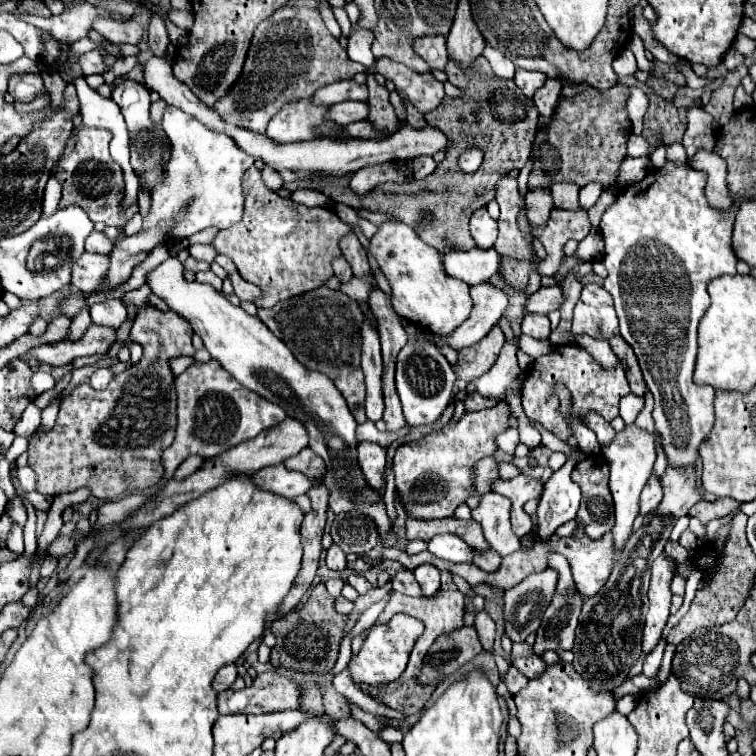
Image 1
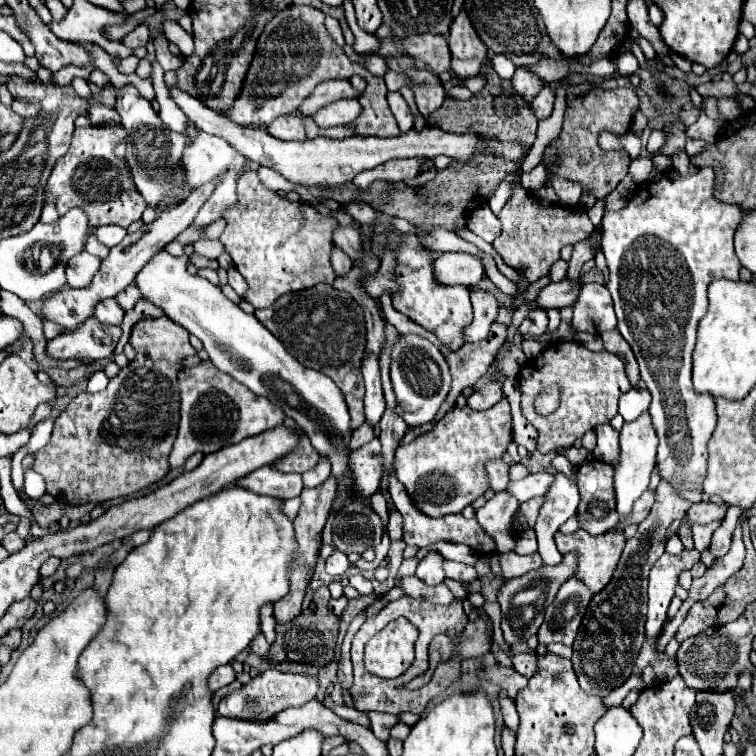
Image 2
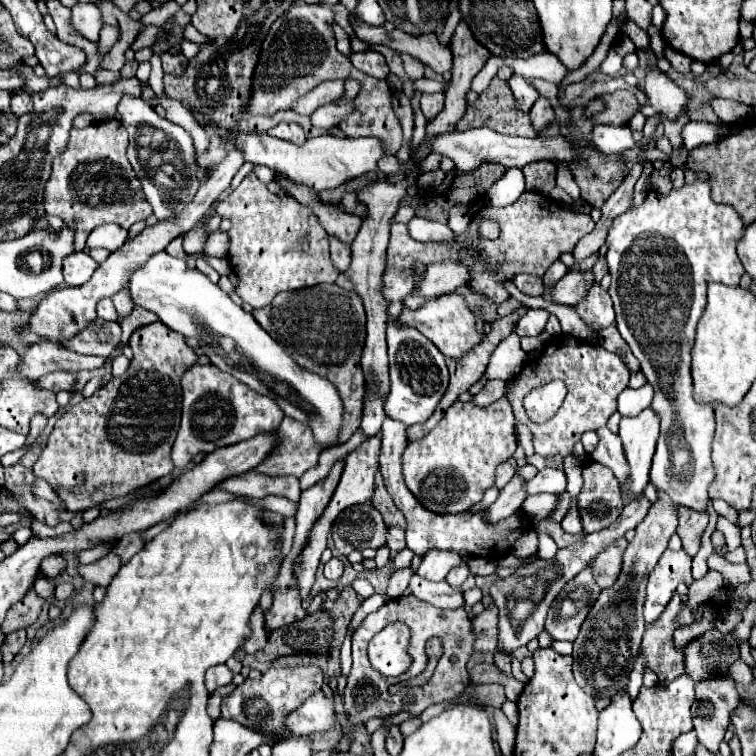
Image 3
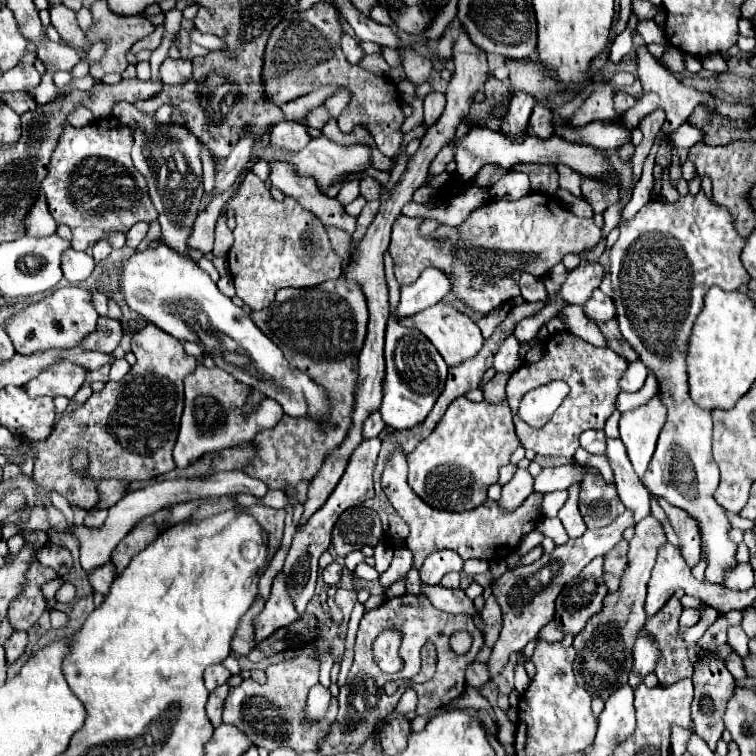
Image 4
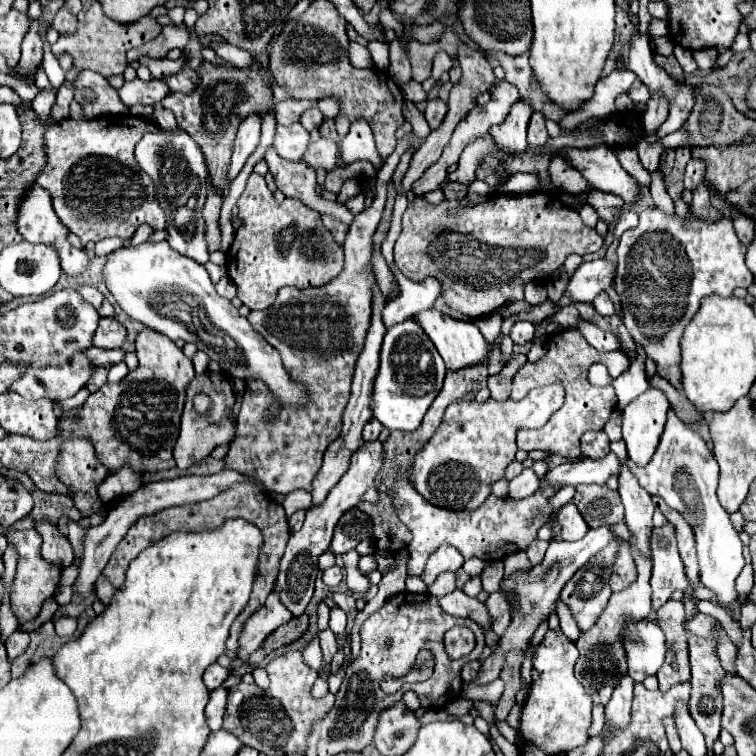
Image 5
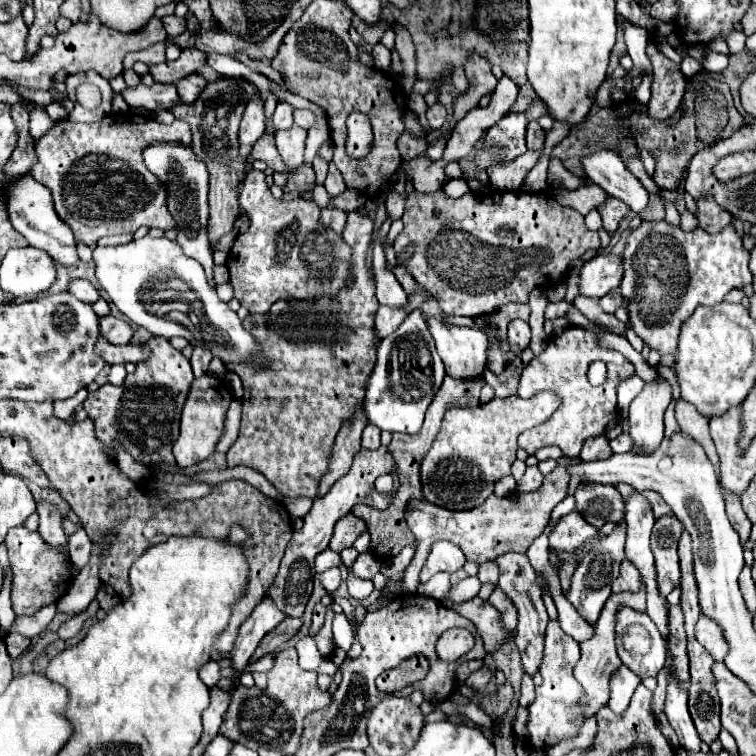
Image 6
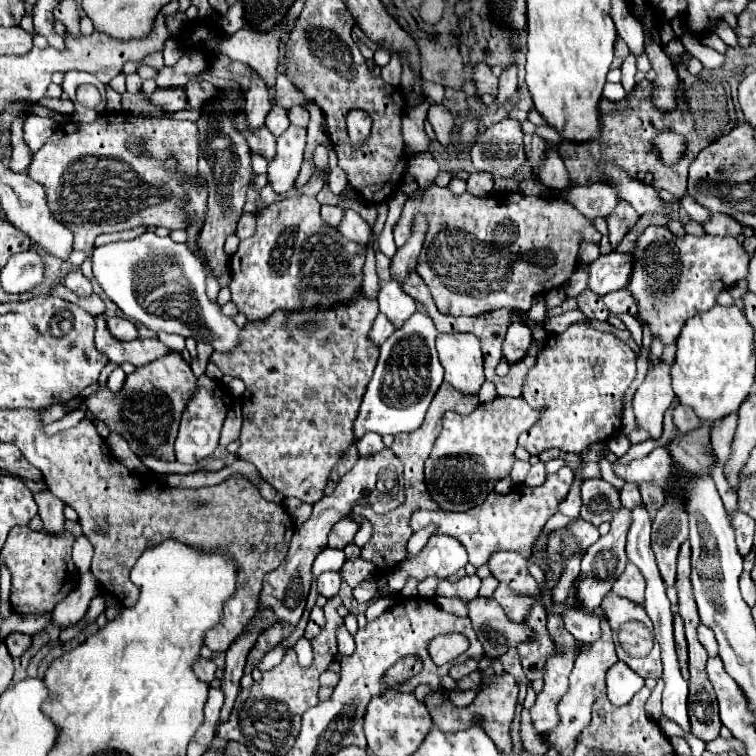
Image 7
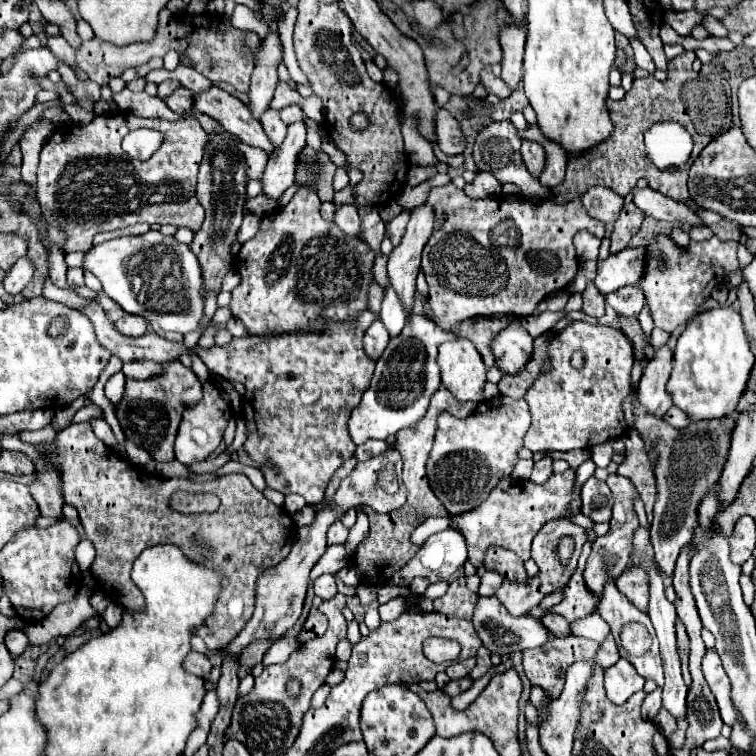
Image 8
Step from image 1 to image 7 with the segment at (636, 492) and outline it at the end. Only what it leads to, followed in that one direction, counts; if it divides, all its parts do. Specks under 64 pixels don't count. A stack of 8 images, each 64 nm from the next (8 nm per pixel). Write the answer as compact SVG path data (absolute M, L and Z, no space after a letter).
M660 360L648 368L646 380L640 384L632 402L638 428L650 432L650 438L658 440L662 436L664 412L672 402L674 392L670 386L670 364Z

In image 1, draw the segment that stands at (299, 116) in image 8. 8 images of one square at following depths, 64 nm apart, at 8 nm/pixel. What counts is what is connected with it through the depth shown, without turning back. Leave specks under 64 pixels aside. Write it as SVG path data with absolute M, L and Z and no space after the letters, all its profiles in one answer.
M340 102L340 104L332 104L324 116L324 120L334 122L334 124L350 124L350 122L358 122L364 120L368 114L368 104L366 102Z

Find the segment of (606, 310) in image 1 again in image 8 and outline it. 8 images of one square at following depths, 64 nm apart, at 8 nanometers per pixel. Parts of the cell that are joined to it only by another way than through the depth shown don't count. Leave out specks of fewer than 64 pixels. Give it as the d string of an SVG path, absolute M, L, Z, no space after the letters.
M634 284L634 286L624 286L624 288L608 294L608 296L606 296L606 302L608 302L618 314L638 316L640 310L644 308L646 296L644 296L644 290L640 288L640 284Z

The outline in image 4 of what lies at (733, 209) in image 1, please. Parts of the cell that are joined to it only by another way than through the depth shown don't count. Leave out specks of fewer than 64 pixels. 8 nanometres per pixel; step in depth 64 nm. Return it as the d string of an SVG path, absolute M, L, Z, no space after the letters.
M704 192L698 196L682 196L676 204L648 202L640 208L634 220L624 222L620 230L618 242L610 250L610 278L614 290L616 318L620 322L622 336L636 348L642 362L654 370L660 386L660 398L668 408L668 420L660 432L656 452L650 460L646 474L642 476L642 484L648 488L652 496L664 498L668 504L686 510L700 526L702 550L706 554L706 576L704 580L710 584L724 586L726 570L736 568L736 550L738 544L730 540L730 522L726 512L714 500L714 490L718 488L718 466L712 458L712 416L708 410L692 404L688 396L688 374L686 374L686 348L688 336L694 326L696 316L702 310L704 296L712 286L720 286L724 292L732 292L742 284L750 282L750 274L746 272L740 254L746 240L736 236L736 228L732 224L732 214L718 204L712 204Z

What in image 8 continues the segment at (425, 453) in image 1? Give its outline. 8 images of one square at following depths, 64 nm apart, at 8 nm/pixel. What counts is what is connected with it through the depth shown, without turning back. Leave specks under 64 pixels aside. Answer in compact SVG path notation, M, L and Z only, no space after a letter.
M496 396L478 404L472 416L460 420L444 412L438 416L436 440L428 458L428 480L436 498L450 514L474 510L498 486L504 476L512 474L518 452L524 446L524 434L530 428L530 410L524 400Z

